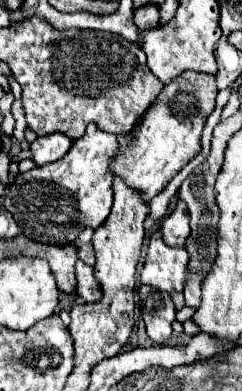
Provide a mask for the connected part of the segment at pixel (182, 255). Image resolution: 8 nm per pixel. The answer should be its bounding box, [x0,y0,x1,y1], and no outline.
[140,231,188,293]

